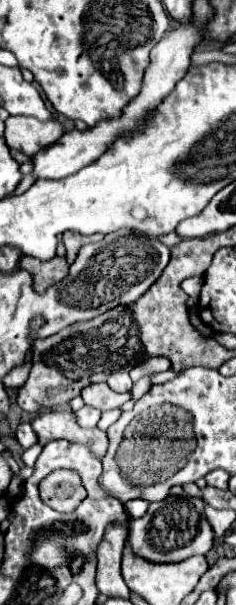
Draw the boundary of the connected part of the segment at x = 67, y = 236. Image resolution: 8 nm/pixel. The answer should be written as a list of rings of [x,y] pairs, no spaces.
[[[65,231],[63,233],[63,243],[65,243],[65,249],[67,249],[67,261],[73,263],[79,249],[85,245],[85,243],[91,243],[91,241],[101,241],[103,235],[91,235],[91,237],[85,237],[85,235],[79,235],[75,231]]]

